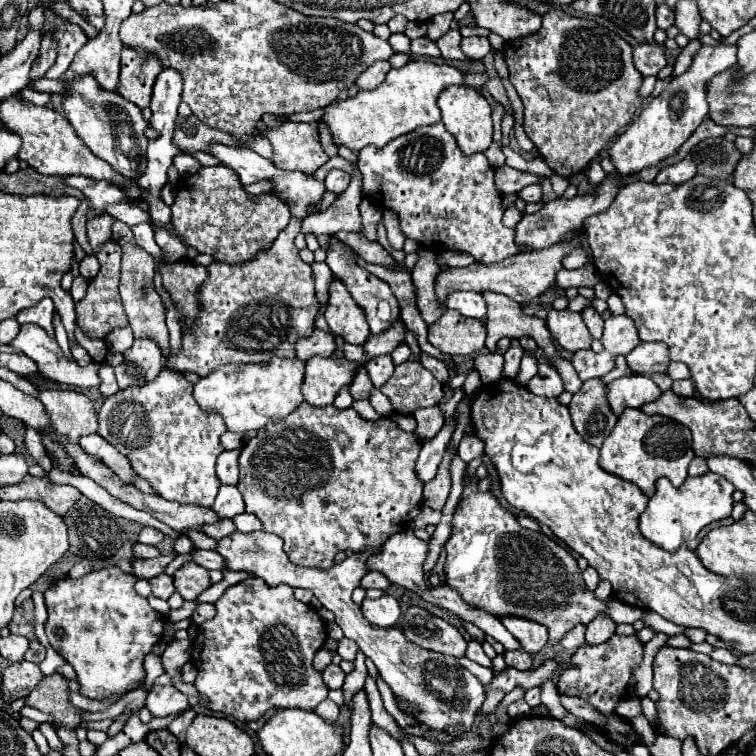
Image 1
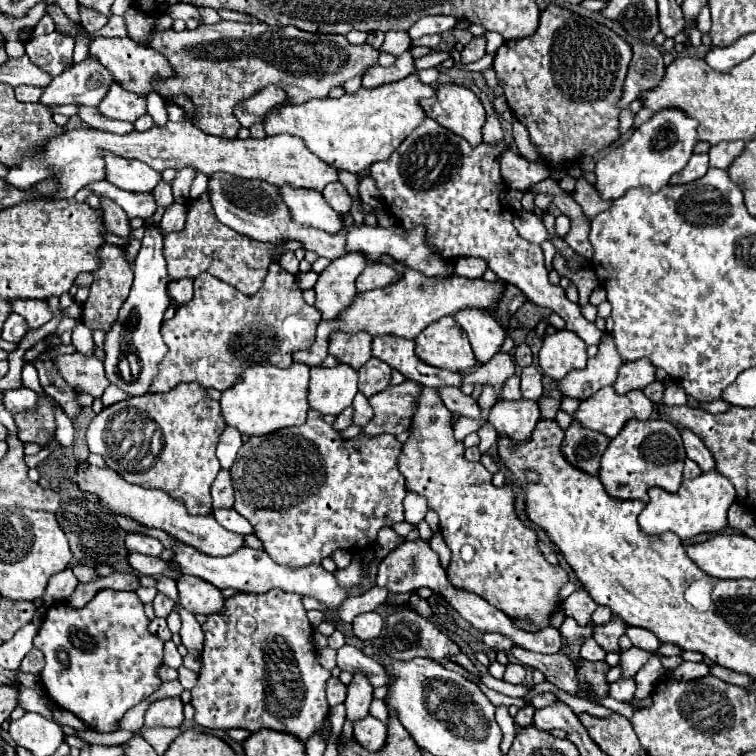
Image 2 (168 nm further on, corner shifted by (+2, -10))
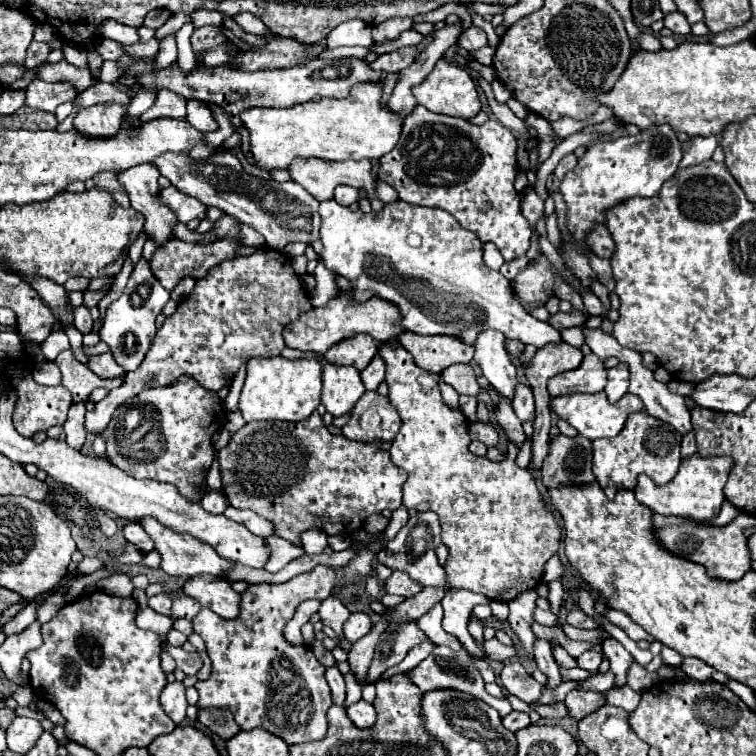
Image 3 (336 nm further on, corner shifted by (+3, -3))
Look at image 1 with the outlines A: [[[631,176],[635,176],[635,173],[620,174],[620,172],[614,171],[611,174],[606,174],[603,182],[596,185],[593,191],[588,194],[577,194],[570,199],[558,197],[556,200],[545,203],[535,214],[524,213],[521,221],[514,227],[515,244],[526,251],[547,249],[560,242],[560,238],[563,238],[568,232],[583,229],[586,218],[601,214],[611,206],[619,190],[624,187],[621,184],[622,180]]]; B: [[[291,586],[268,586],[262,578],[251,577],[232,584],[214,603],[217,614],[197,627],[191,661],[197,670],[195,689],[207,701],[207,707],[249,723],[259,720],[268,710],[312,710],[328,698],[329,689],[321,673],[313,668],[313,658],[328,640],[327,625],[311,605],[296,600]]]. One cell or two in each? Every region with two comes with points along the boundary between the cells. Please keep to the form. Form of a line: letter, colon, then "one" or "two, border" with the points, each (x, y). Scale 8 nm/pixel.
A: one
B: one

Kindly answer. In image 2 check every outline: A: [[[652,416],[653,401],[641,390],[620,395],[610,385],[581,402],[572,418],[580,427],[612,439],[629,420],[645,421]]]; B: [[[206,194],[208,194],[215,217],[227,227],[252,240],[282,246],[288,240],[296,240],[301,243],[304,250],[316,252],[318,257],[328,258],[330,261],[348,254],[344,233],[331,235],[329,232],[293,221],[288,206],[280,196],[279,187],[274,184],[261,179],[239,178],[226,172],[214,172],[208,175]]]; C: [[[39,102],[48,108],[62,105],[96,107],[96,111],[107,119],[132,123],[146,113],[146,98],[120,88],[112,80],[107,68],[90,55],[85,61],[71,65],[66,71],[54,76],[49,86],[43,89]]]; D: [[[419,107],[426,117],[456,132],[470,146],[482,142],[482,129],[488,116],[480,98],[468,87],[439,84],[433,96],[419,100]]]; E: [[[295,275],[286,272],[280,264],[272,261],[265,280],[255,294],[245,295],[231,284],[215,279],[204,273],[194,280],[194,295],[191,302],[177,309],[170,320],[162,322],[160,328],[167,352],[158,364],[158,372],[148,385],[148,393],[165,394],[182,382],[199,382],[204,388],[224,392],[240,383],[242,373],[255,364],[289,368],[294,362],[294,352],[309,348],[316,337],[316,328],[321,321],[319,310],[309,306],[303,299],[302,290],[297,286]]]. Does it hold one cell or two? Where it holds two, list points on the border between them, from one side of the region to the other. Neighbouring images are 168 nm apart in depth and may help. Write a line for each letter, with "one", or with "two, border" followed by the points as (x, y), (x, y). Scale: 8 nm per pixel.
A: one
B: one
C: two, border (114, 83), (107, 89), (96, 106)
D: one
E: one

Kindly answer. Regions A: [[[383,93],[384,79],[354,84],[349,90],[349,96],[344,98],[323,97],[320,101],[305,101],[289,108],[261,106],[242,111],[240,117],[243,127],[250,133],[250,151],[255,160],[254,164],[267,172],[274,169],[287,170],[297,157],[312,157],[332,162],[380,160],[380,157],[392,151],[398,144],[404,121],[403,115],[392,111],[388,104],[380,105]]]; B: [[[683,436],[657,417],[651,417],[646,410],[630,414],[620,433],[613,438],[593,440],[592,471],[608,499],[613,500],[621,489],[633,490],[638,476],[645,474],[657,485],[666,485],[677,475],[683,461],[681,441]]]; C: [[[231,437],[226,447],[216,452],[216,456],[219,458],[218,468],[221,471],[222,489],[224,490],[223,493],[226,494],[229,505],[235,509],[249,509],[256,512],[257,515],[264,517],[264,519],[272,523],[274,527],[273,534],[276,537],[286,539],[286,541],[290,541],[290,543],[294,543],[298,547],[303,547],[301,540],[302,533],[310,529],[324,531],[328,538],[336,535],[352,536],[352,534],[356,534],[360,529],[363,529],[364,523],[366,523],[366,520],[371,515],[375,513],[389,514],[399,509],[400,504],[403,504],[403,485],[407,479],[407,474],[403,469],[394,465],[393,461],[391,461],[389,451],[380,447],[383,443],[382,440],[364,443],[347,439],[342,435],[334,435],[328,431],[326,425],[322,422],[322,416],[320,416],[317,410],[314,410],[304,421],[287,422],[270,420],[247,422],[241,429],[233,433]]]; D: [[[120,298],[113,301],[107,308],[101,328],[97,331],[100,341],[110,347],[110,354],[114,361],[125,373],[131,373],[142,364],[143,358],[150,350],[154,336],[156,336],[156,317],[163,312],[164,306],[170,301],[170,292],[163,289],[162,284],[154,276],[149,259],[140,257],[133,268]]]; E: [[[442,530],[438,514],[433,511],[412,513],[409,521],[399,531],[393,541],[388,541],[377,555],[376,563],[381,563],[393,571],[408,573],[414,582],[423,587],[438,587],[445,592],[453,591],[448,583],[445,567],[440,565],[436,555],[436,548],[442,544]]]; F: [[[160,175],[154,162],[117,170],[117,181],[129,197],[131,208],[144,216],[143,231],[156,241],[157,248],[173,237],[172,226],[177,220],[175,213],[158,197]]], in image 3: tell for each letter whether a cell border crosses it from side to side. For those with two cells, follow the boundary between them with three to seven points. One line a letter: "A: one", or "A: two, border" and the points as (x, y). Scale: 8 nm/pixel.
A: one
B: one
C: one
D: one
E: one
F: one

